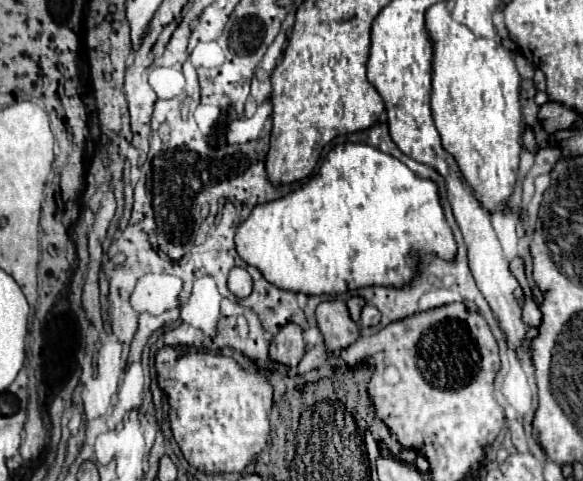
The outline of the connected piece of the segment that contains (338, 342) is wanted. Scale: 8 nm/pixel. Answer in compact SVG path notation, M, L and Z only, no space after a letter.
M340 299L320 303L316 309L316 319L330 351L340 351L358 339L358 325L350 317L346 303Z

